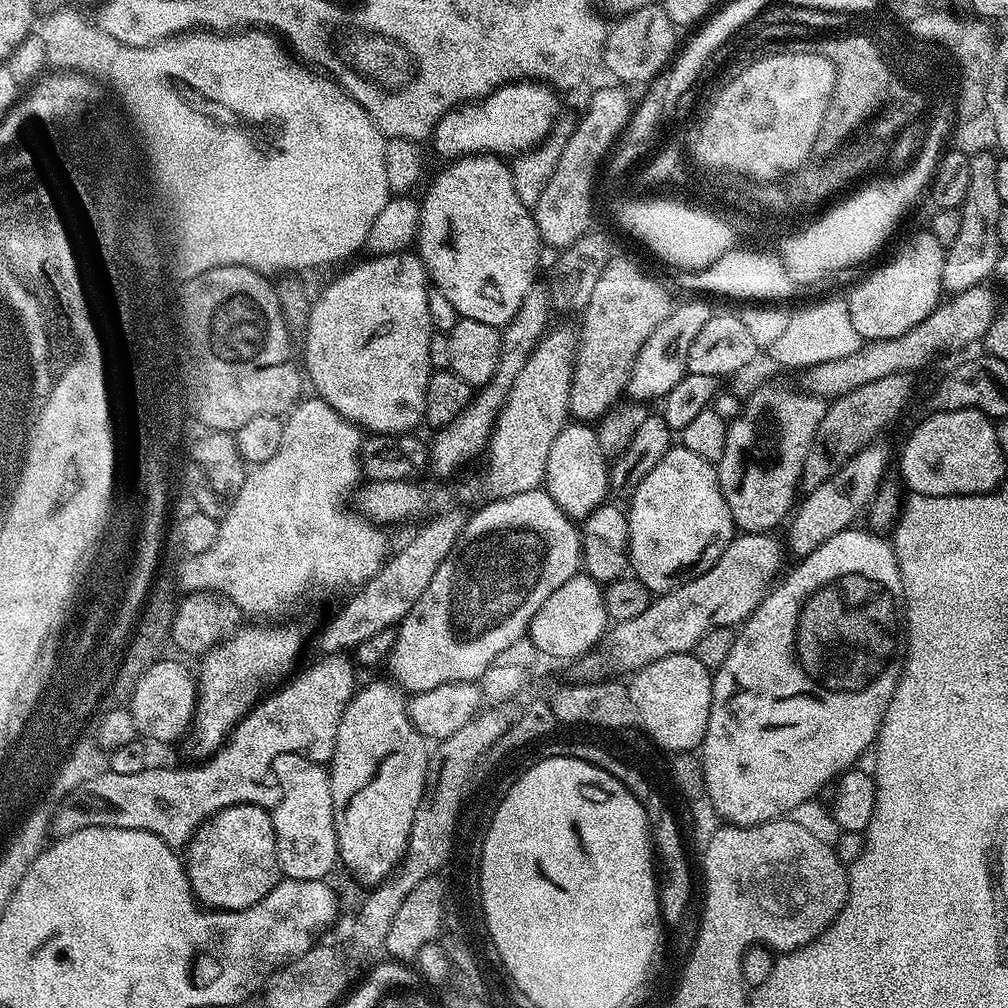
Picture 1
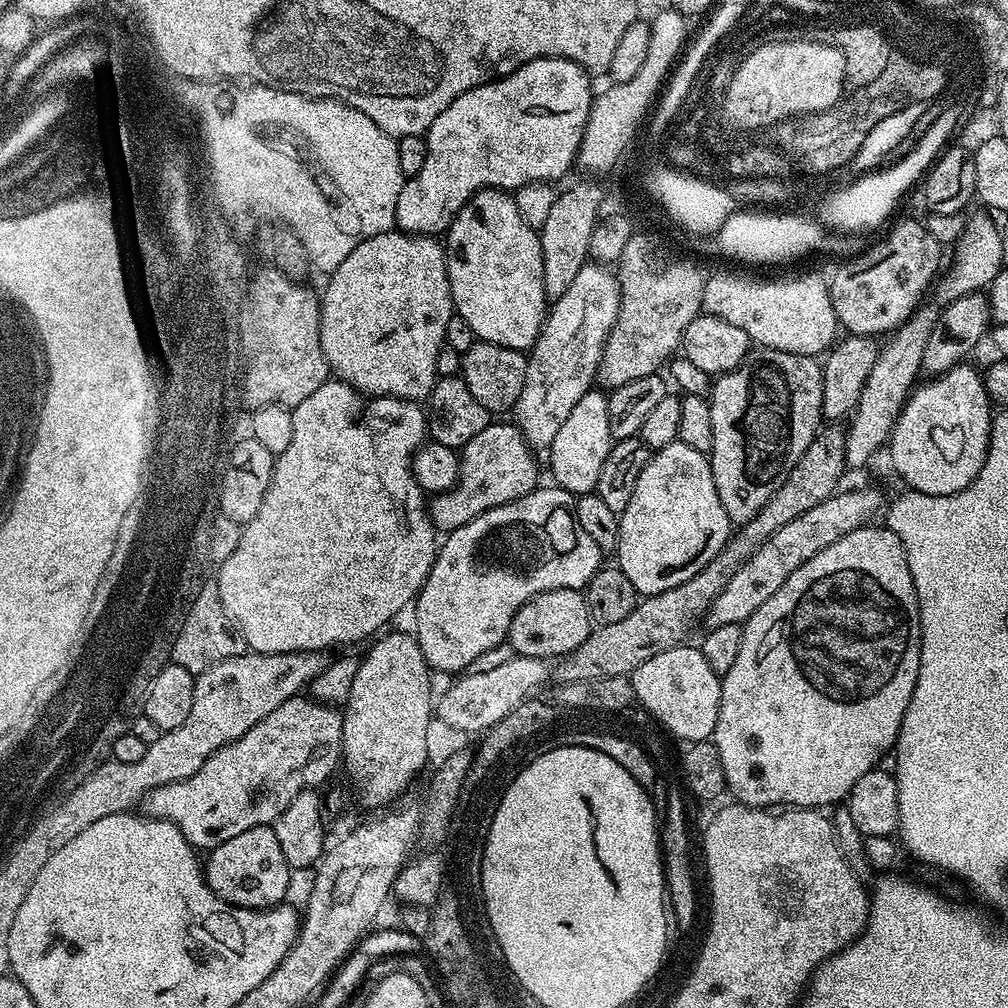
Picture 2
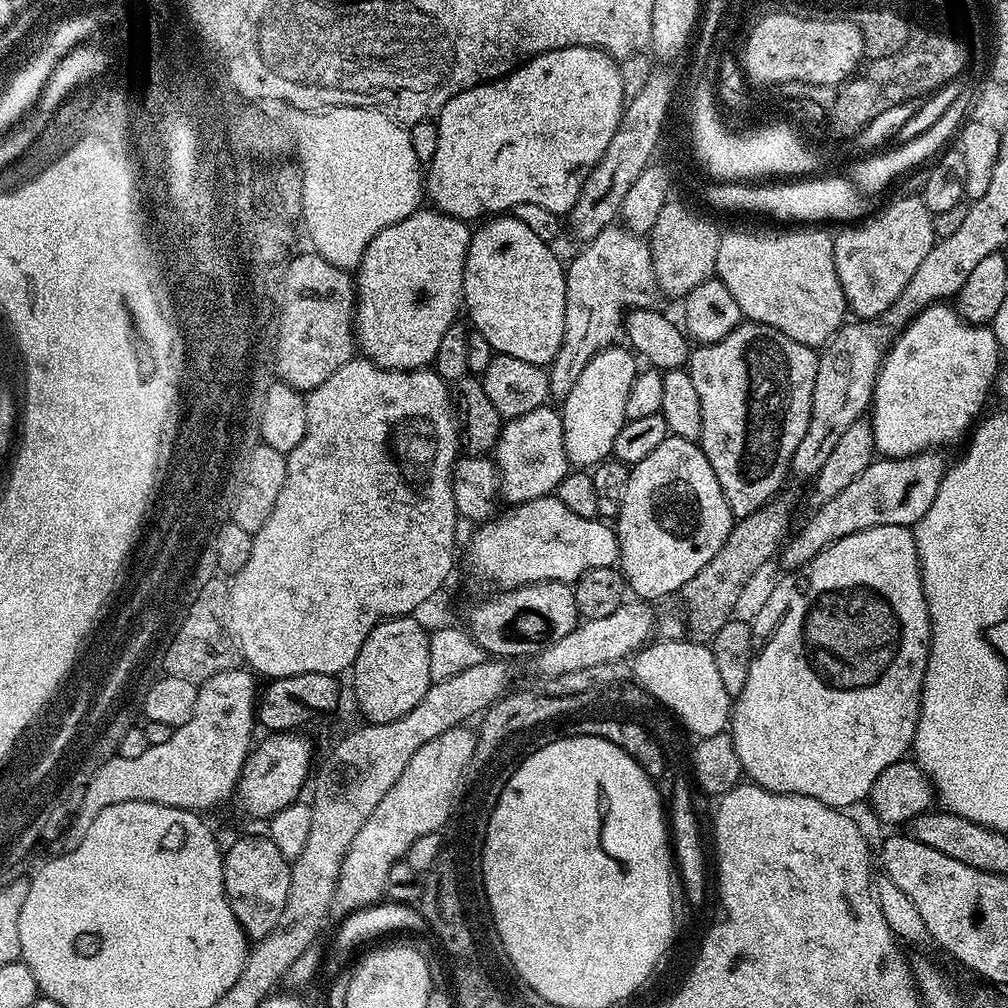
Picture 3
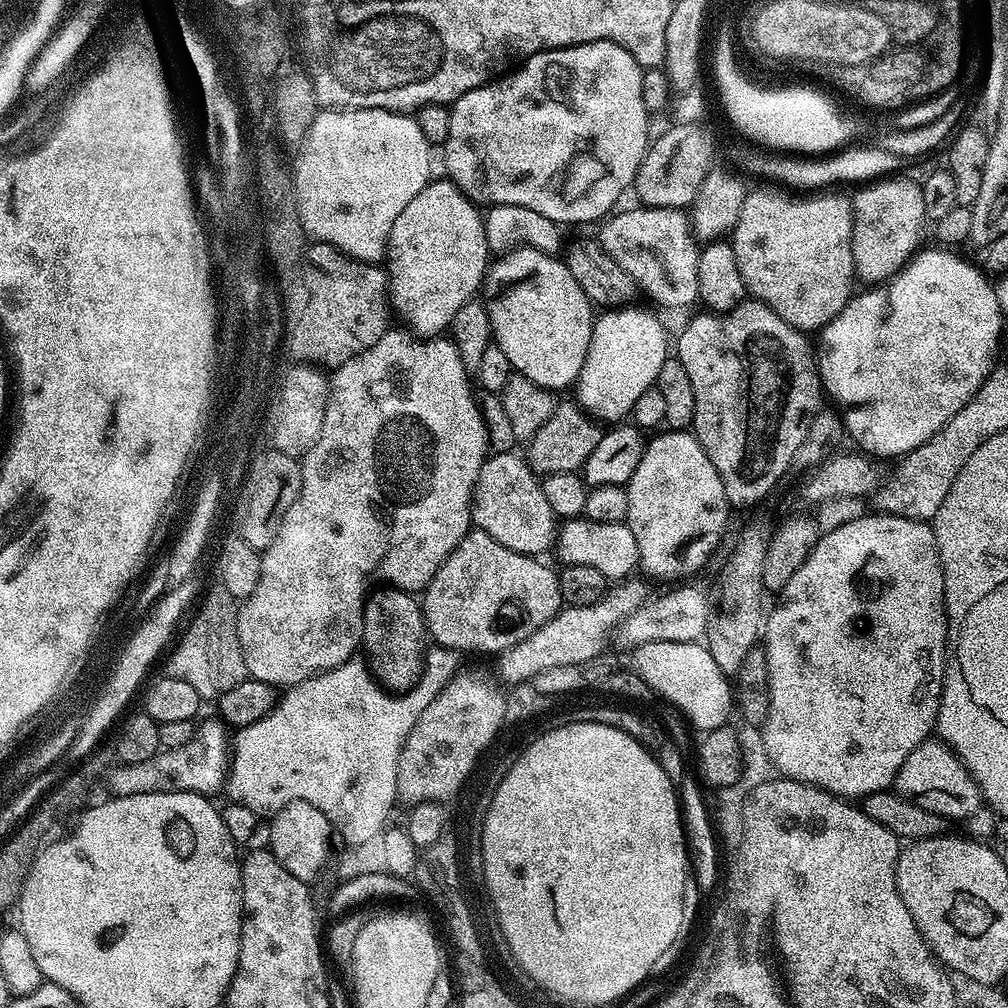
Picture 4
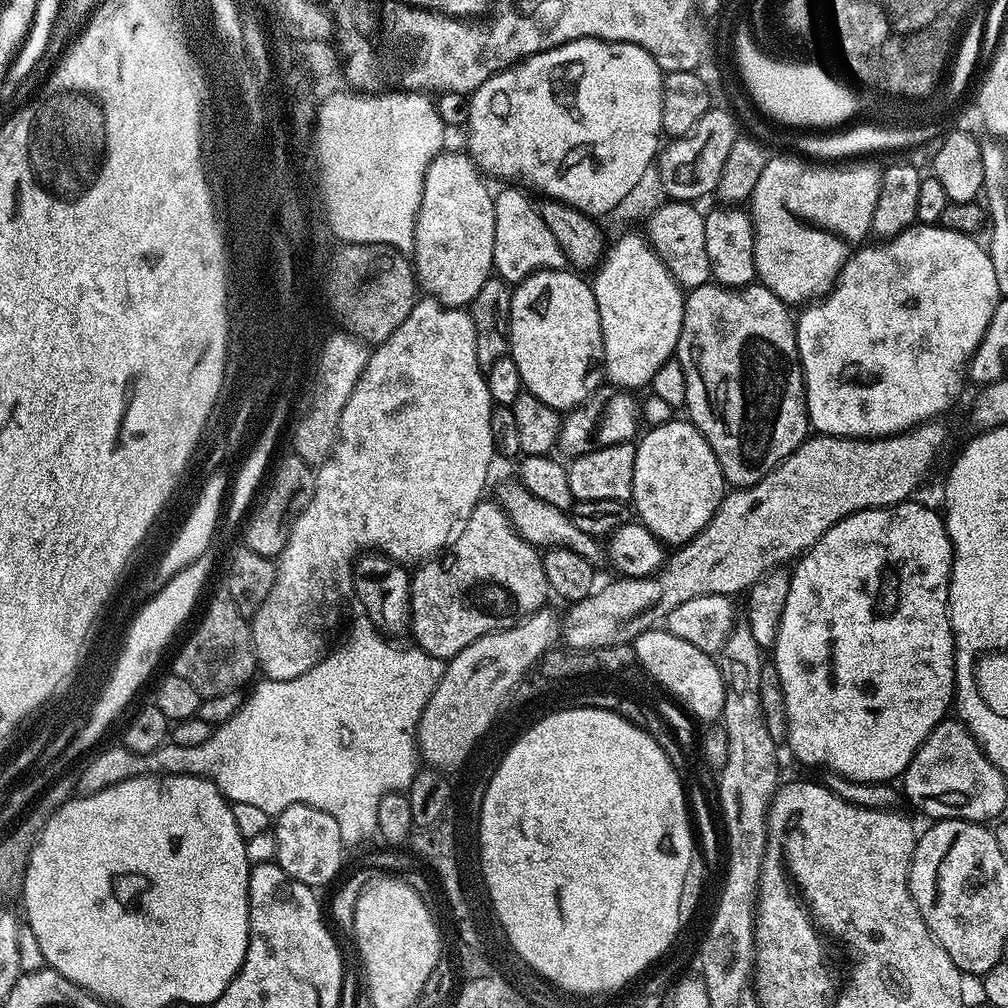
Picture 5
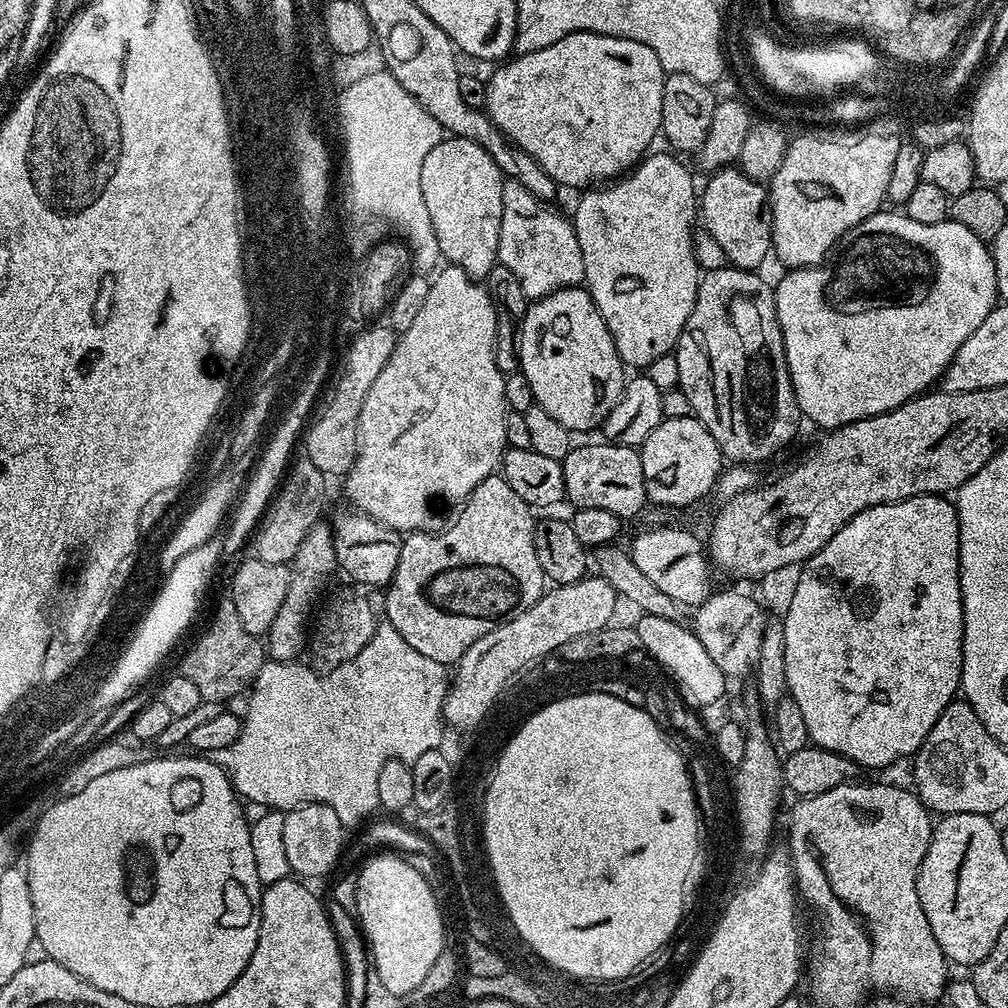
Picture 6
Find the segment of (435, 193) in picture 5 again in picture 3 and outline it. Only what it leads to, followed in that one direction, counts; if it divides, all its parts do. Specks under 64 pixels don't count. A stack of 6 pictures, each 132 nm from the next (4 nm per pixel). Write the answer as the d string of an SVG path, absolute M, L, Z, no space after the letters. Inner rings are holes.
M431 206L421 207L419 210L412 212L409 216L396 224L382 229L380 233L373 236L373 240L365 248L365 252L361 256L359 267L355 269L355 343L358 345L359 351L363 353L367 359L371 360L380 368L393 368L394 370L402 370L409 372L412 368L427 368L431 365L432 360L438 354L438 345L442 342L442 334L446 334L446 330L451 324L457 323L459 314L462 312L462 301L464 298L464 263L466 262L466 254L468 253L468 244L472 241L472 232L469 225L465 221L447 216L445 212L438 212Z

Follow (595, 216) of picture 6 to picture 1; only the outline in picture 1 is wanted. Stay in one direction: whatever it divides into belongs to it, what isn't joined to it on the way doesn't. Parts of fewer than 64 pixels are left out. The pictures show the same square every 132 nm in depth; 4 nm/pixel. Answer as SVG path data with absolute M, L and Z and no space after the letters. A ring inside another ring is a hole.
M569 422L554 438L550 458L546 458L546 491L568 516L583 518L610 496L610 460L598 444L596 428L588 422Z

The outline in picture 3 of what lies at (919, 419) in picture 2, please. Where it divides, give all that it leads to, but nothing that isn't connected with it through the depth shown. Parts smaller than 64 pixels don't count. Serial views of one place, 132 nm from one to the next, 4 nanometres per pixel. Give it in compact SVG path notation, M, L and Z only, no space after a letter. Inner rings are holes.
M944 302L931 304L929 308L924 308L920 313L908 323L907 328L896 337L888 355L884 357L884 365L880 368L880 373L876 379L876 388L872 391L872 403L870 405L870 423L874 430L874 442L876 443L877 453L881 457L891 458L894 456L917 456L920 452L939 449L939 444L946 444L954 441L964 431L971 429L974 424L972 416L979 417L985 411L984 403L988 400L988 391L993 391L996 383L996 373L1000 371L1002 363L1002 345L994 338L991 327L983 324L972 324L963 318L955 307L949 306Z

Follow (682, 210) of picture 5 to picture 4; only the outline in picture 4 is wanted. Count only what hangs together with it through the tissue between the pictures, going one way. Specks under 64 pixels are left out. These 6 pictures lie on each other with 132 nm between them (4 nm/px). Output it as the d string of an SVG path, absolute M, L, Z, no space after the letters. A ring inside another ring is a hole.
M636 206L628 208L625 212L617 211L609 215L599 225L600 236L598 243L604 248L610 258L629 274L637 289L648 295L656 304L664 308L684 308L687 304L696 304L700 299L698 294L698 258L700 248L696 238L692 235L690 220L679 208L648 208Z

